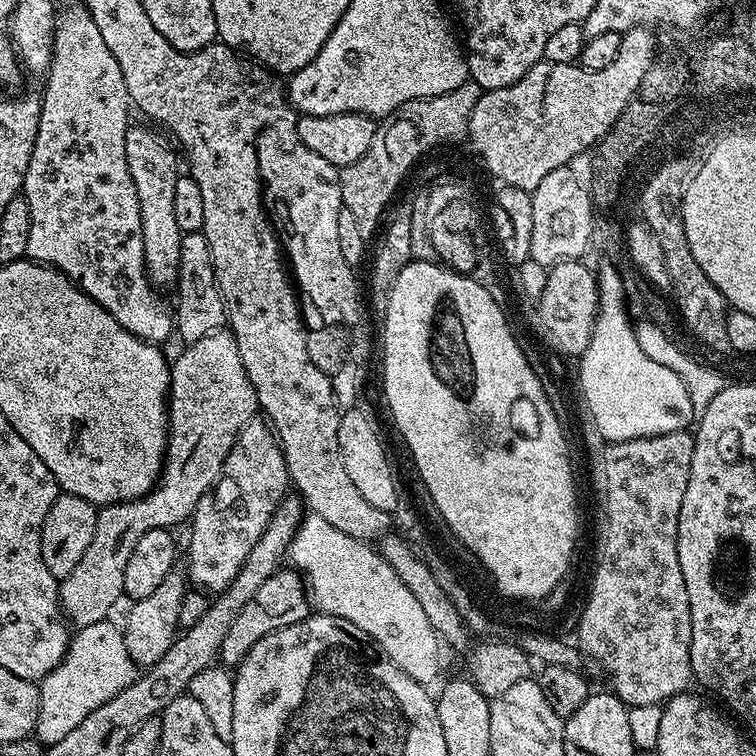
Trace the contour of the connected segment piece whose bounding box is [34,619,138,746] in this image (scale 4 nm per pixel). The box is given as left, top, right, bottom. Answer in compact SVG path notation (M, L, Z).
M106 619L77 629L69 639L62 662L39 681L39 718L34 734L44 746L57 744L66 738L86 715L133 684L138 666L126 649L123 627L113 622Z

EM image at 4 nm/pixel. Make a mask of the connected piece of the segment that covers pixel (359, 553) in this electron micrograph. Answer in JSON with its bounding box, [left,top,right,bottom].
[287,514,442,685]

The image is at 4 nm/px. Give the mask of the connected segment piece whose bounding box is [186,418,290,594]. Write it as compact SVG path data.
M254 418L237 434L234 446L230 454L226 454L226 462L222 466L220 477L216 479L211 493L200 499L195 512L190 517L192 533L188 536L187 579L191 583L193 580L196 583L193 585L205 593L225 592L234 582L238 570L242 570L246 558L250 558L250 552L254 550L254 546L258 546L258 538L262 538L270 518L284 501L289 488L288 466L284 452L280 449L280 441L263 419Z

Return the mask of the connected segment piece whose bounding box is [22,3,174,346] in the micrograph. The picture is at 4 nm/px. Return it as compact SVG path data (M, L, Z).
M83 3L72 4L69 8L59 9L54 20L52 29L52 63L46 69L48 85L44 88L44 96L40 100L40 121L38 122L38 134L34 138L34 150L30 158L30 166L26 166L24 175L24 186L22 189L22 199L30 206L30 242L28 243L27 259L35 260L38 264L49 264L62 274L66 274L73 284L79 286L83 292L98 306L102 306L130 334L134 334L139 340L147 340L149 344L157 346L163 345L163 340L173 335L174 316L164 305L164 300L153 285L149 284L148 277L144 270L144 247L142 246L142 214L138 206L138 190L134 190L134 178L130 178L130 166L126 166L126 133L130 127L128 121L128 108L130 101L126 82L122 78L122 66L118 66L118 58L110 54L110 46L106 46L106 41L102 39L102 34L98 31L98 26L94 26L92 15L88 13L87 7Z

